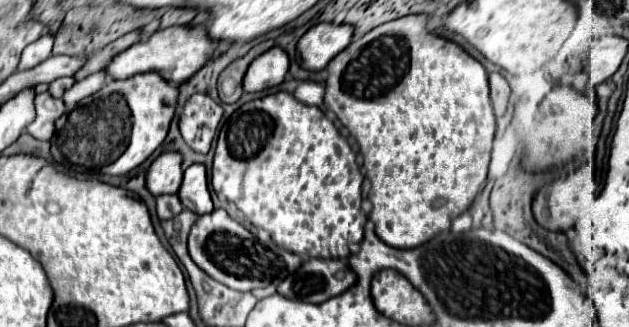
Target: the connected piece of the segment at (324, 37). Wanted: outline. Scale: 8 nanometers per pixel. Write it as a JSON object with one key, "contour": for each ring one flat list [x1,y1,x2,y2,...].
{"contour":[[317,24,297,44,297,60,305,70,325,70,327,64,351,44,349,24]]}

